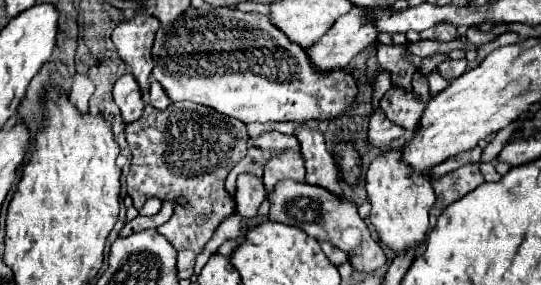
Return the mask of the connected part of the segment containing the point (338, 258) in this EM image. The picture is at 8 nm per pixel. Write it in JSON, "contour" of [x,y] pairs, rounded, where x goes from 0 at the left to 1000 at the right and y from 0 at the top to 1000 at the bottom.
{"contour":[[[593,842],[590,856],[593,856],[593,877],[601,877],[601,898],[604,898],[619,933],[641,919],[641,898],[638,898],[623,863],[616,863],[612,849],[597,849],[597,842]]]}

